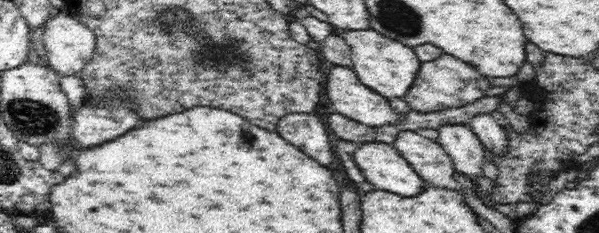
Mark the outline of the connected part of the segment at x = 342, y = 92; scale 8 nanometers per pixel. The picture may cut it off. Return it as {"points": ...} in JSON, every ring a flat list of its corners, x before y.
{"points":[[334,65,330,69,327,78,326,88,330,104,340,115,347,116,369,127,383,127,405,119,404,114,398,114,390,107,388,98,384,98,384,96,374,92,371,88,360,84,360,79,356,78,356,74,354,74,353,70,350,70,350,67]]}

